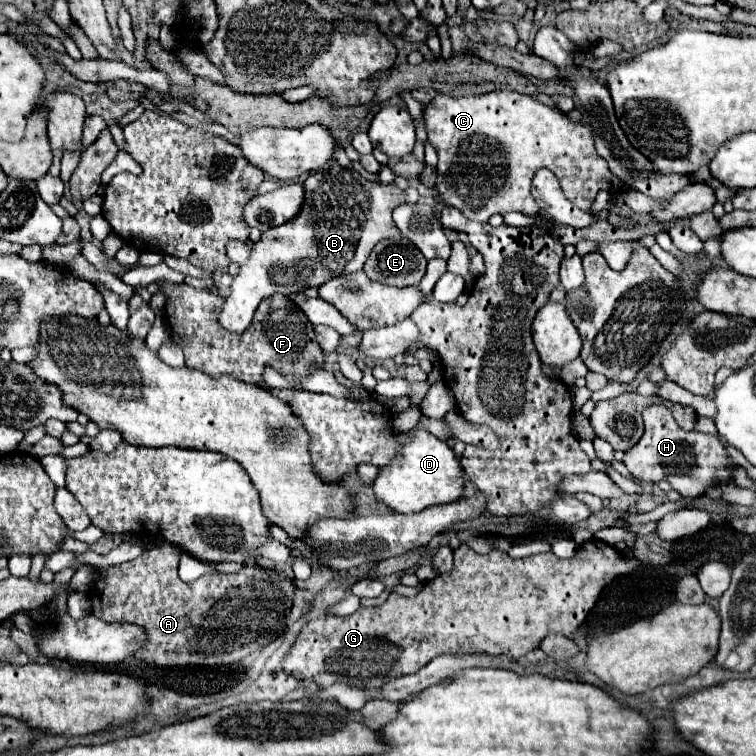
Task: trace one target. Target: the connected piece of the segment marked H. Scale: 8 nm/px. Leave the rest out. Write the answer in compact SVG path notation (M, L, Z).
M662 404L648 406L642 413L642 419L646 426L644 436L624 456L624 464L634 478L648 482L668 480L672 490L680 492L682 498L698 498L710 486L732 480L734 460L720 438L696 430L682 430L672 418L672 412Z

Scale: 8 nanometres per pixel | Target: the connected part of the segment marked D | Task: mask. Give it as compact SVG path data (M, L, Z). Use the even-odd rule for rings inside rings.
M416 426L410 432L398 434L398 456L380 470L374 480L374 494L376 500L394 512L420 512L428 506L456 502L464 494L464 472L446 442Z

